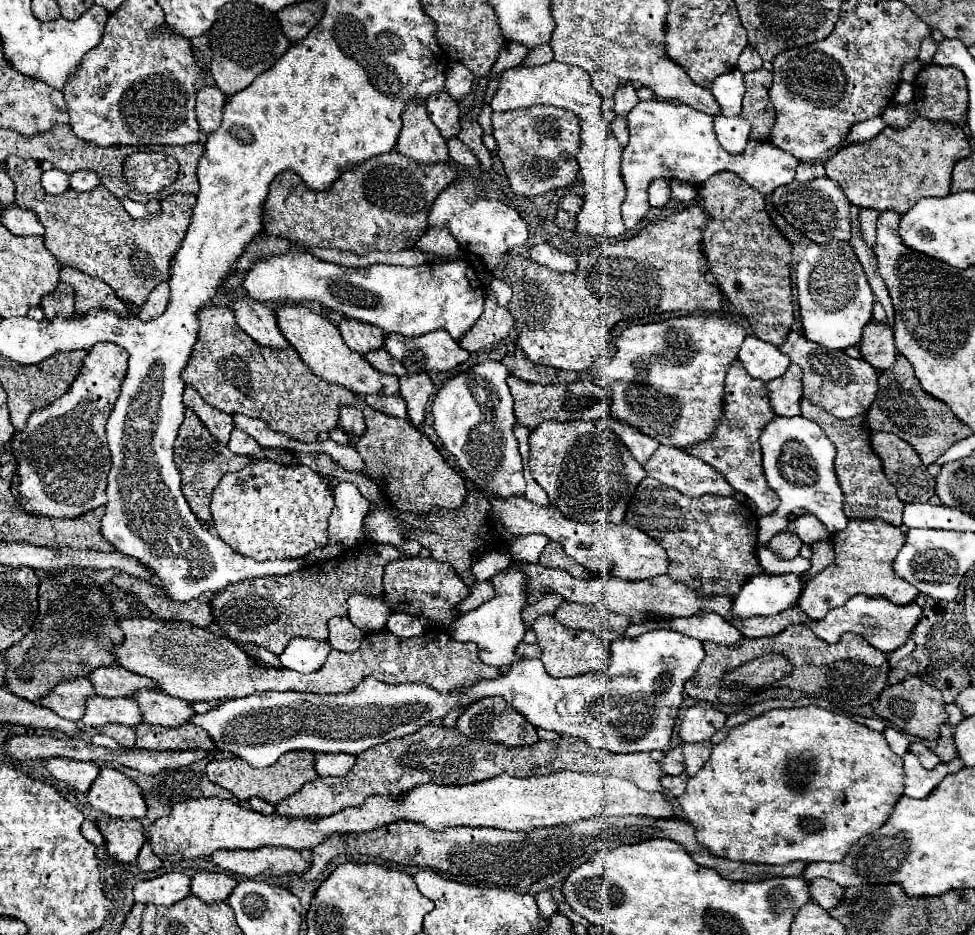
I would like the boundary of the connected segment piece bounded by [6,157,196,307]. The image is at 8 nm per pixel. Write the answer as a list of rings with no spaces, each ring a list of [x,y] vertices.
[[[8,157],[6,169],[16,185],[16,205],[22,209],[32,209],[38,215],[40,223],[46,229],[44,245],[62,265],[70,265],[86,275],[106,281],[120,299],[124,299],[126,303],[132,303],[134,307],[142,307],[148,299],[148,293],[152,293],[152,289],[158,283],[168,281],[170,261],[176,255],[176,249],[180,247],[180,241],[184,239],[184,233],[188,229],[188,221],[192,217],[196,195],[190,195],[190,193],[168,195],[160,201],[160,211],[154,217],[132,219],[124,211],[120,199],[114,197],[104,185],[98,185],[96,189],[92,189],[88,193],[78,193],[74,189],[66,189],[64,195],[60,193],[60,195],[52,197],[52,195],[44,193],[44,187],[40,185],[40,175],[44,171],[38,161],[24,159],[24,157]]]

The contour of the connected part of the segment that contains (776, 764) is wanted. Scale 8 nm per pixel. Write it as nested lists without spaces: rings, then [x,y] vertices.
[[[810,705],[802,709],[772,709],[762,713],[756,719],[750,719],[738,727],[734,727],[728,737],[712,747],[710,759],[704,767],[688,779],[688,787],[678,803],[682,803],[682,811],[686,813],[686,821],[694,827],[698,843],[702,843],[712,855],[726,857],[730,861],[752,861],[752,863],[766,863],[766,865],[786,865],[790,861],[840,861],[850,851],[850,847],[864,835],[874,833],[884,825],[884,821],[892,815],[896,801],[902,797],[904,791],[904,767],[902,759],[892,753],[884,735],[880,731],[872,731],[846,715],[832,713],[828,709]]]

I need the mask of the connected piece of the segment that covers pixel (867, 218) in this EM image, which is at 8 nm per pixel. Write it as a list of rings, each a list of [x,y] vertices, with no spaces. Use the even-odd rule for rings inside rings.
[[[874,209],[860,211],[860,231],[868,245],[876,243],[876,221],[878,221],[878,213]]]

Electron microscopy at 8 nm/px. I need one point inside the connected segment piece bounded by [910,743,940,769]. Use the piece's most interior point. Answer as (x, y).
(927, 759)

